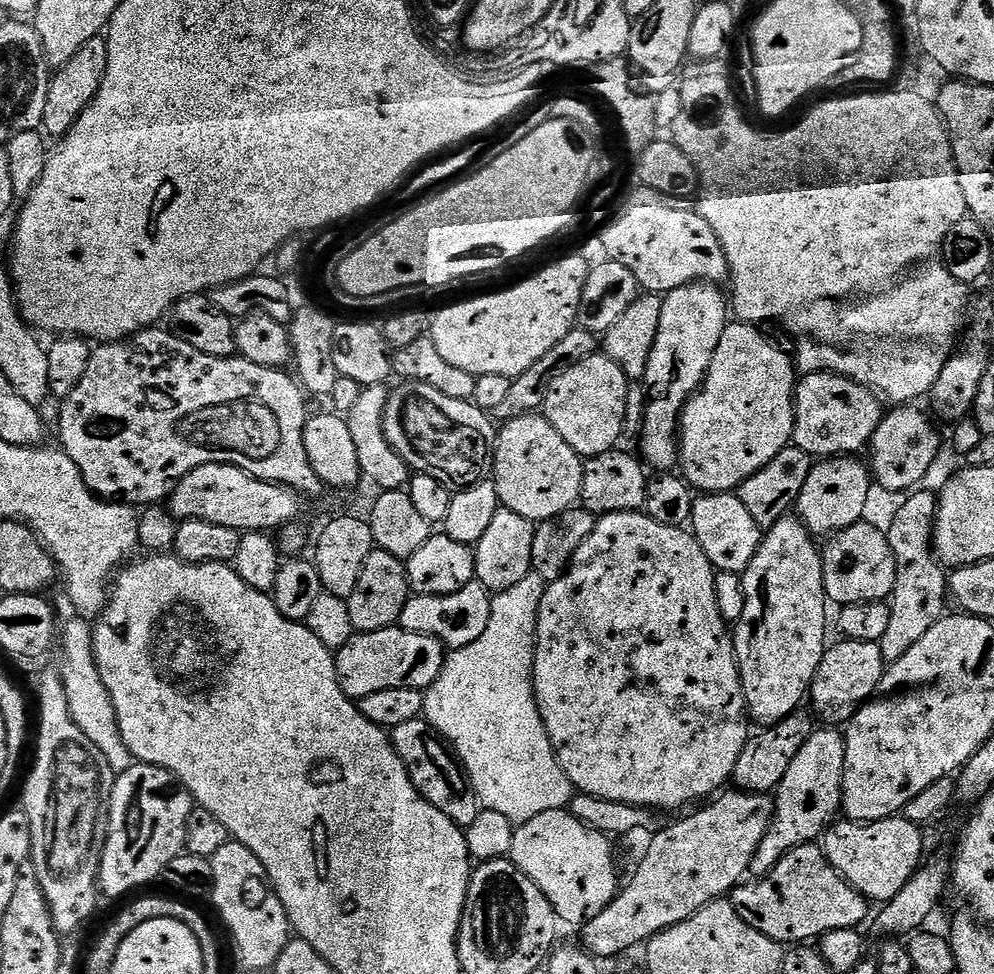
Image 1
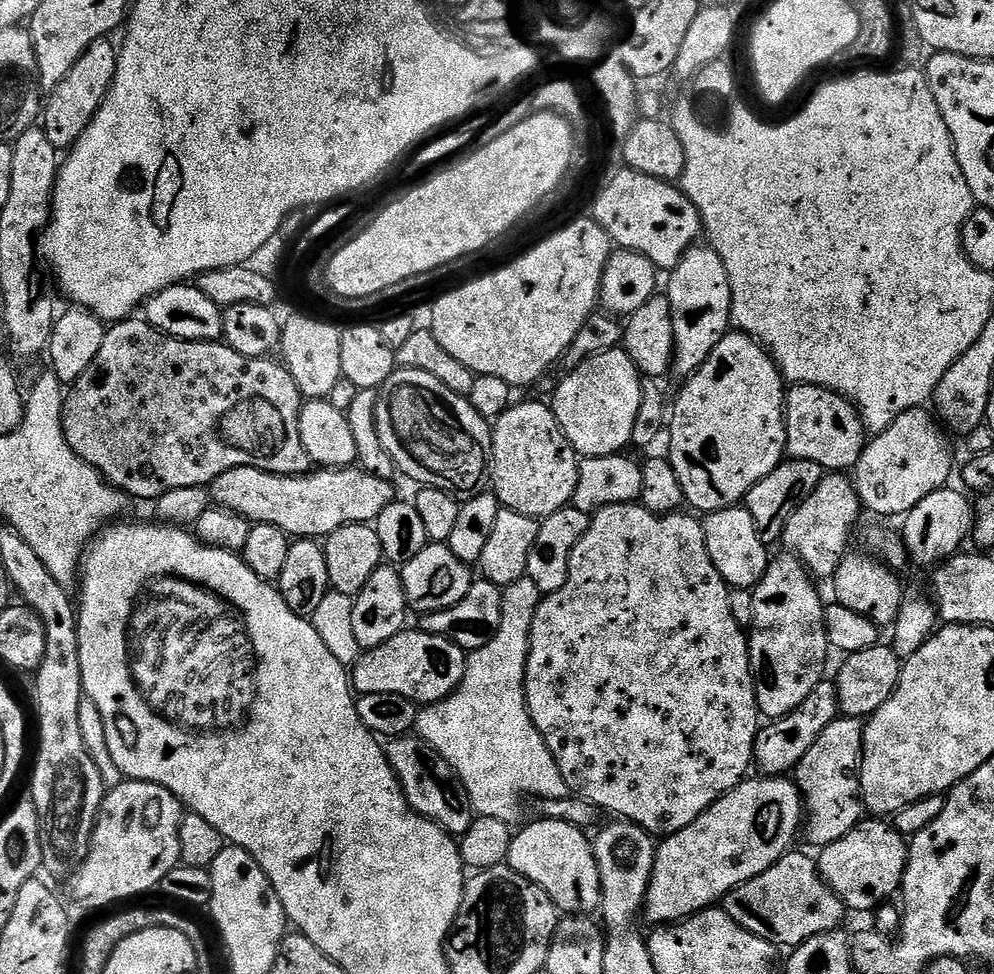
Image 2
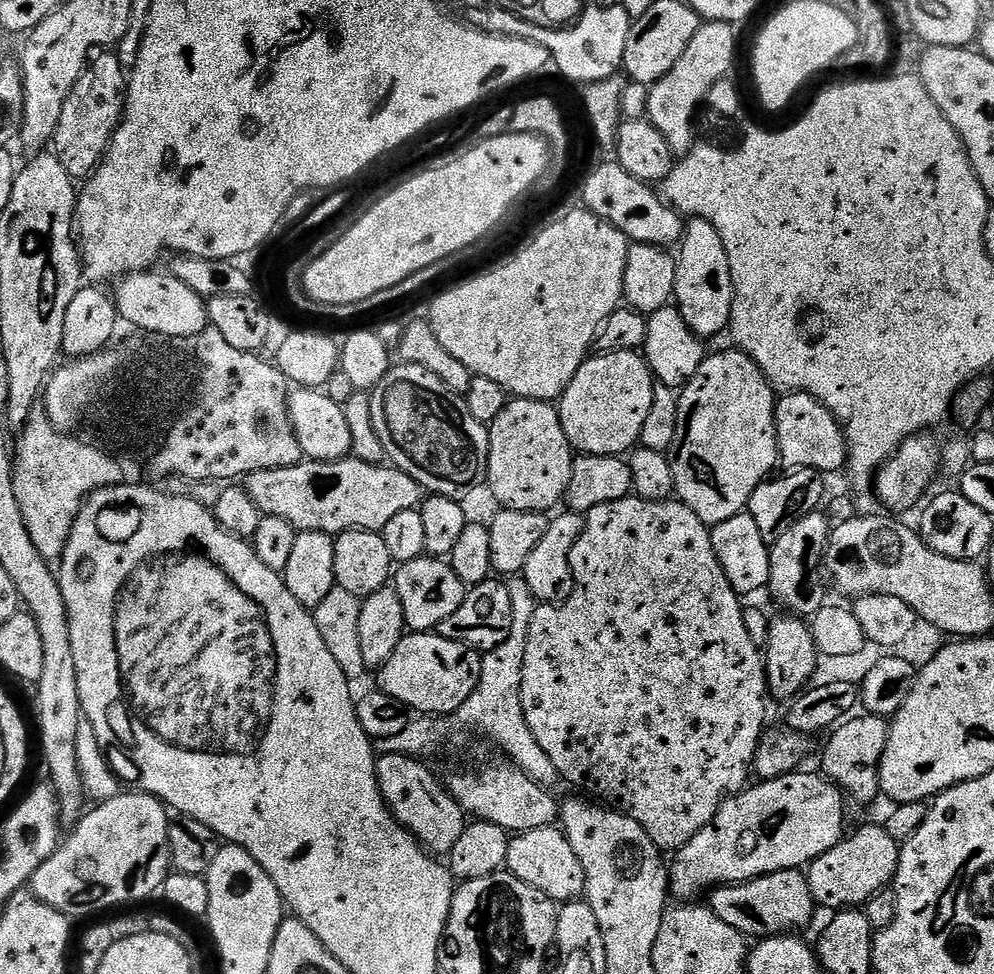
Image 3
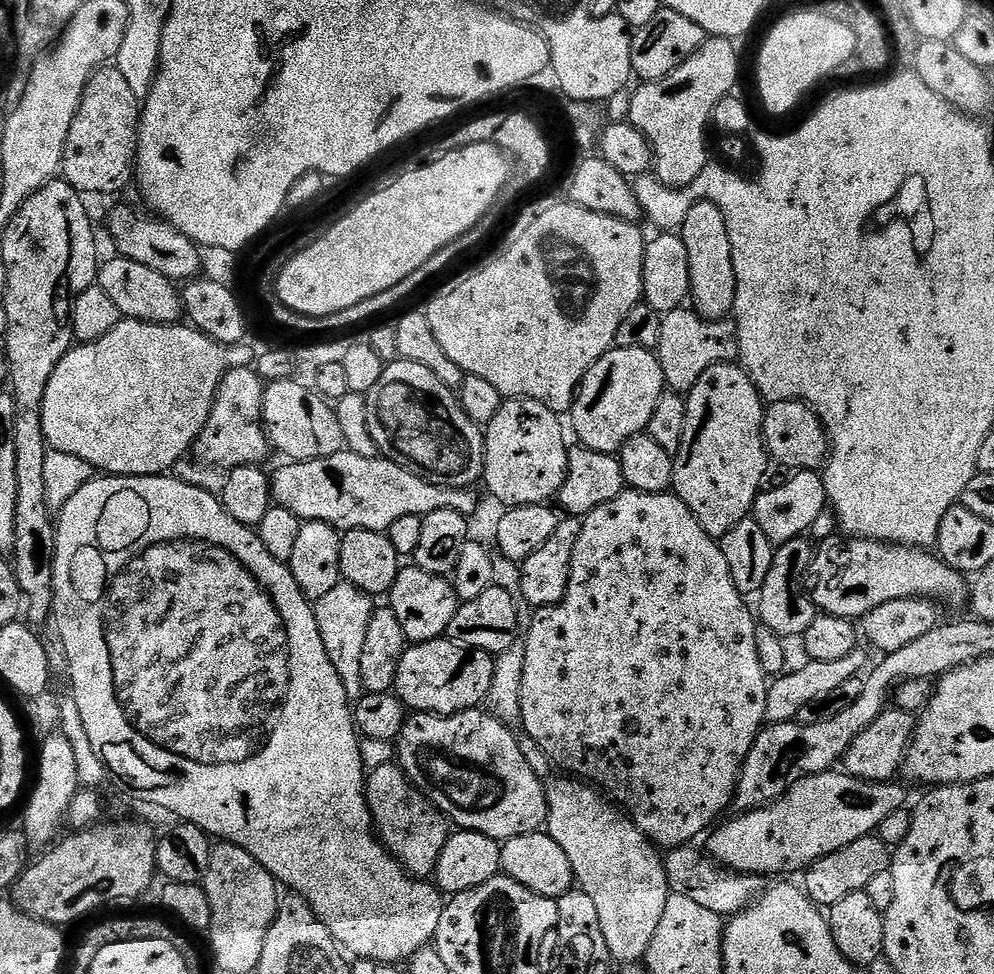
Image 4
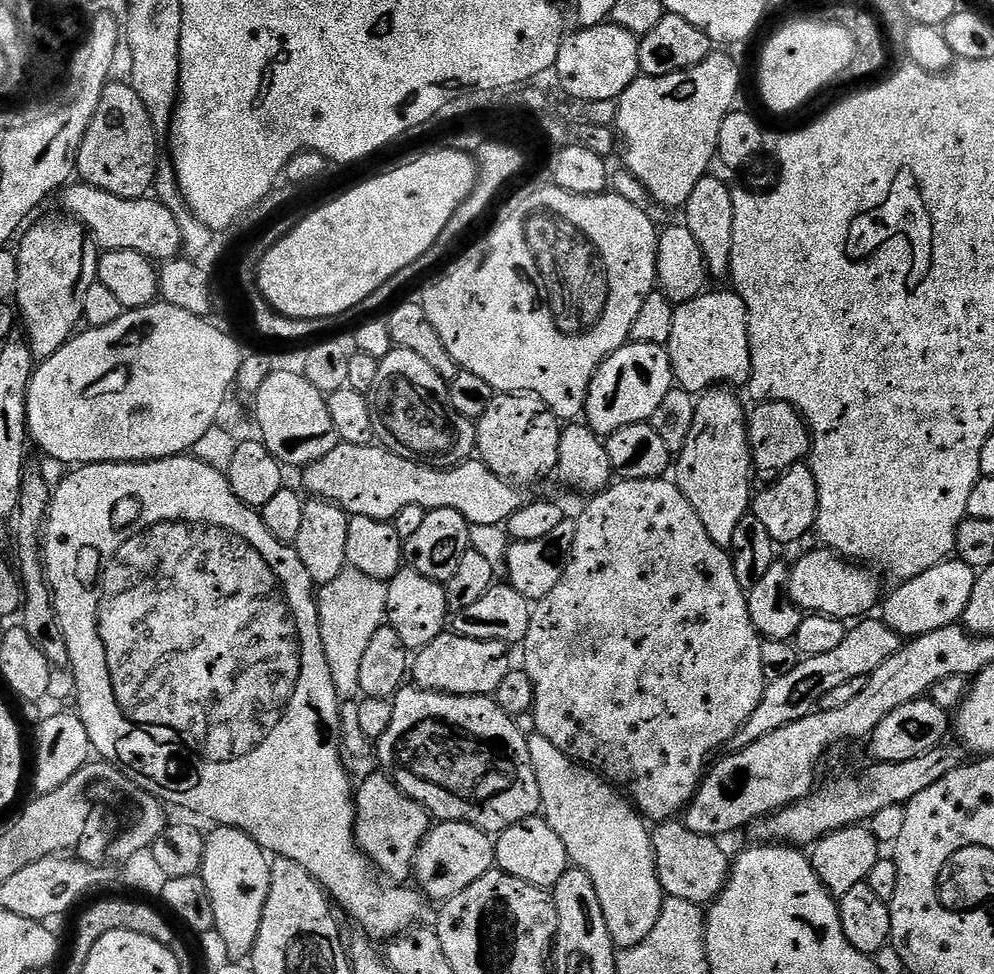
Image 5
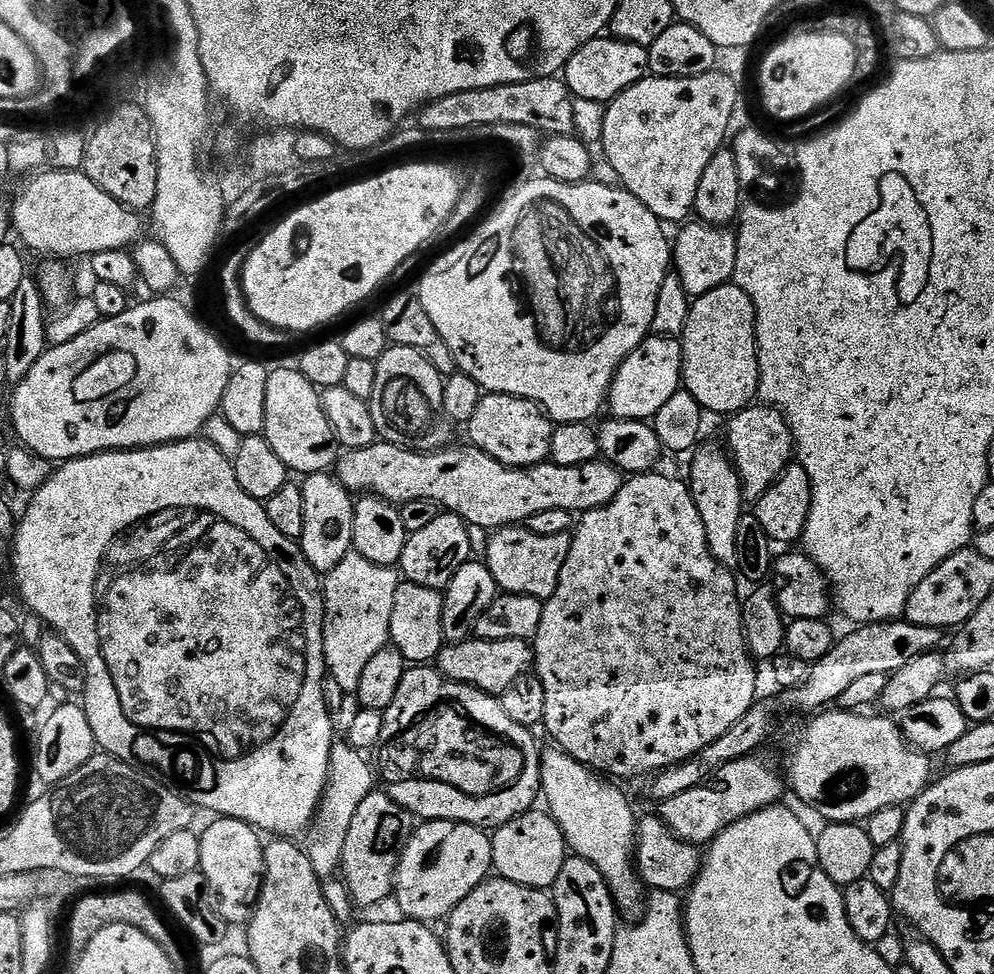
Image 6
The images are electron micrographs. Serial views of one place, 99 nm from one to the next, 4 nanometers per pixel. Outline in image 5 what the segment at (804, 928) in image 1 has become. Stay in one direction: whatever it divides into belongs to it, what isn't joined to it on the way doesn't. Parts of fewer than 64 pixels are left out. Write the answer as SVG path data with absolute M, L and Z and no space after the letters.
M673 818L660 823L651 829L652 849L654 850L654 862L658 870L658 882L662 886L665 897L683 898L685 902L694 902L701 906L711 905L713 900L720 897L720 891L728 881L730 871L730 856L724 853L724 848L715 836L703 836L694 834L679 819Z

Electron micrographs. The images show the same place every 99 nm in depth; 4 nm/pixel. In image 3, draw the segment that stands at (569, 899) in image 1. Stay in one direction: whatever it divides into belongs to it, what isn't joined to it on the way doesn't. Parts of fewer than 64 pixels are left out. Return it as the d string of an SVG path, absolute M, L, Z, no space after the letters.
M559 827L539 828L513 835L508 841L507 871L522 882L542 890L551 900L571 902L584 896L584 871L578 854Z

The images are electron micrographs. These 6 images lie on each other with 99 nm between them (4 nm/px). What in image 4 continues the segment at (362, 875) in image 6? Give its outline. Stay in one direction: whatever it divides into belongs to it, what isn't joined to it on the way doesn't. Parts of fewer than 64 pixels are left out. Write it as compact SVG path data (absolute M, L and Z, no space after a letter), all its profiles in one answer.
M389 762L371 769L364 781L364 793L373 825L379 839L417 877L428 878L435 873L436 863L450 835L450 821L444 812L430 802L426 793L412 784L399 763Z

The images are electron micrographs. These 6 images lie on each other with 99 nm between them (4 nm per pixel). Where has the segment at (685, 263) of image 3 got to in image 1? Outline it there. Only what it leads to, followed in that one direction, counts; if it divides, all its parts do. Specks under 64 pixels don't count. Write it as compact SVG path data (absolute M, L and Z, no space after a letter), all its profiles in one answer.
M697 282L676 288L662 299L662 322L658 322L658 338L642 381L648 397L638 437L643 463L649 469L657 468L657 473L677 467L680 413L700 391L714 350L718 350L718 342L730 323L730 304L720 290L717 285Z

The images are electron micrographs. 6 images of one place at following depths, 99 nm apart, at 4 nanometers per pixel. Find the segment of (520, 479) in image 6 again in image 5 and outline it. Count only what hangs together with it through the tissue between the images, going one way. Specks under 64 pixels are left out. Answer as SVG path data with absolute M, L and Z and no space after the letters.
M341 442L326 454L326 458L318 458L318 462L307 465L303 472L303 491L309 497L328 500L349 517L392 522L398 510L405 506L422 506L426 510L458 510L469 525L492 528L495 524L503 525L526 503L525 497L520 497L521 489L517 485L507 484L476 458L466 460L456 468L431 468L410 462L383 446L354 446Z

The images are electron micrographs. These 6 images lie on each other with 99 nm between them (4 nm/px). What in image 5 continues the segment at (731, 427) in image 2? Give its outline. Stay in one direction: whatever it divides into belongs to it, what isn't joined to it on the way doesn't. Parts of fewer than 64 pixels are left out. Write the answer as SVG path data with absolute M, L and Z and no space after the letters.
M717 386L701 395L694 410L694 427L690 429L690 438L686 438L686 446L678 453L674 460L674 482L686 494L686 502L694 506L694 514L702 518L702 526L706 526L706 534L714 538L719 548L731 549L734 542L734 530L738 530L738 522L749 515L750 505L754 499L752 476L754 465L752 462L752 447L748 441L748 418L746 408L740 405L735 391L724 386Z

